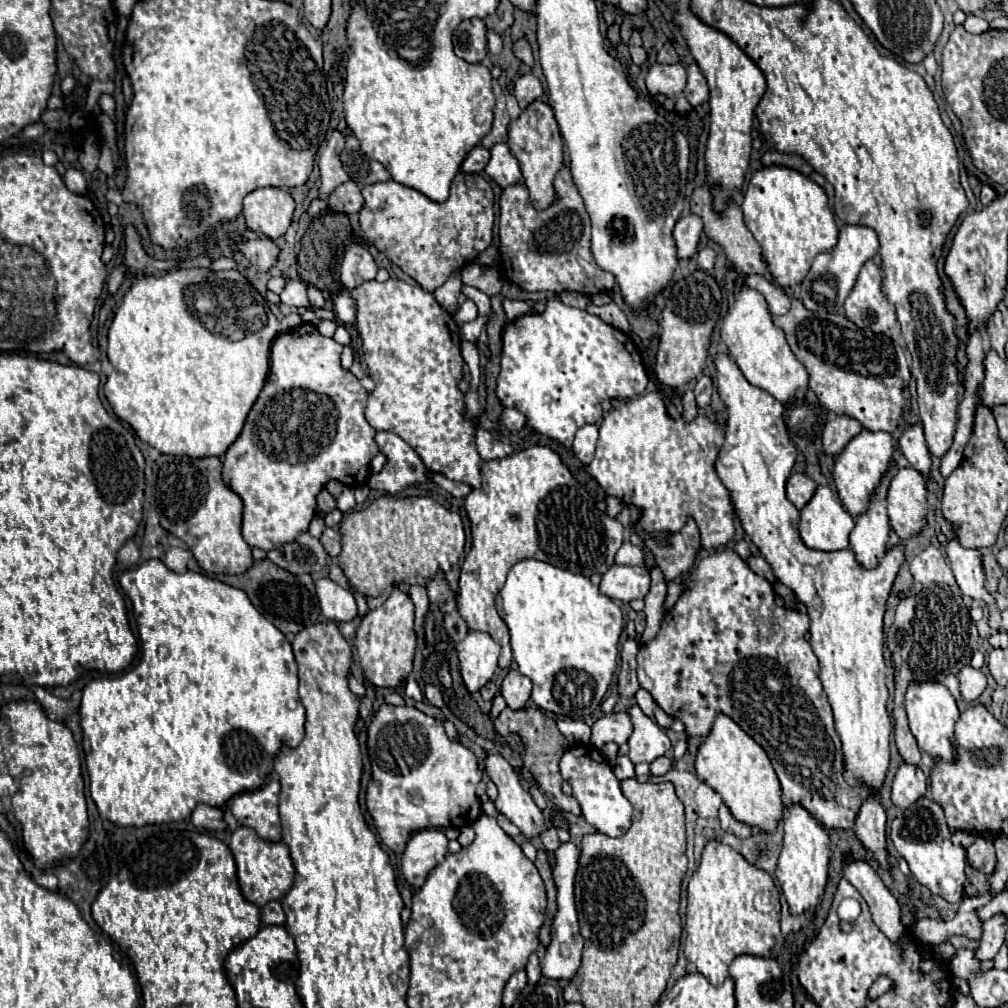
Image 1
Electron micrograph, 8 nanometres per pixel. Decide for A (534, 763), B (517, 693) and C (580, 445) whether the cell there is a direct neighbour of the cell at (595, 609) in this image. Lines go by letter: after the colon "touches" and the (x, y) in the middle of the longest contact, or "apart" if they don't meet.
A: touches (539, 707)
B: touches (526, 677)
C: apart

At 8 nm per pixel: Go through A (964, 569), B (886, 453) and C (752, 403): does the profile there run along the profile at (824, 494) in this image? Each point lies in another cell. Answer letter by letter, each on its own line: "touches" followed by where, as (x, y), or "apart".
A: apart
B: touches (841, 502)
C: touches (811, 547)

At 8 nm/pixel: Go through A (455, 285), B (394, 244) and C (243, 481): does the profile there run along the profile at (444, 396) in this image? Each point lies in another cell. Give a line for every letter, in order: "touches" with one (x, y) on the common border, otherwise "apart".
A: touches (440, 304)
B: touches (424, 288)
C: touches (364, 414)

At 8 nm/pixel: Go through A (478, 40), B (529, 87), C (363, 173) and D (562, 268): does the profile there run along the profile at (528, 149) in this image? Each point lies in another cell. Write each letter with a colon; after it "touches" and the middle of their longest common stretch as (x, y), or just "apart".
A: apart
B: touches (532, 102)
C: apart
D: touches (553, 190)

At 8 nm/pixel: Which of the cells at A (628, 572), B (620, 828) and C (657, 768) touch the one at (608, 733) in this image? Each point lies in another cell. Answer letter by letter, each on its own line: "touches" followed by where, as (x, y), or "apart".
A: apart
B: touches (594, 746)
C: apart

